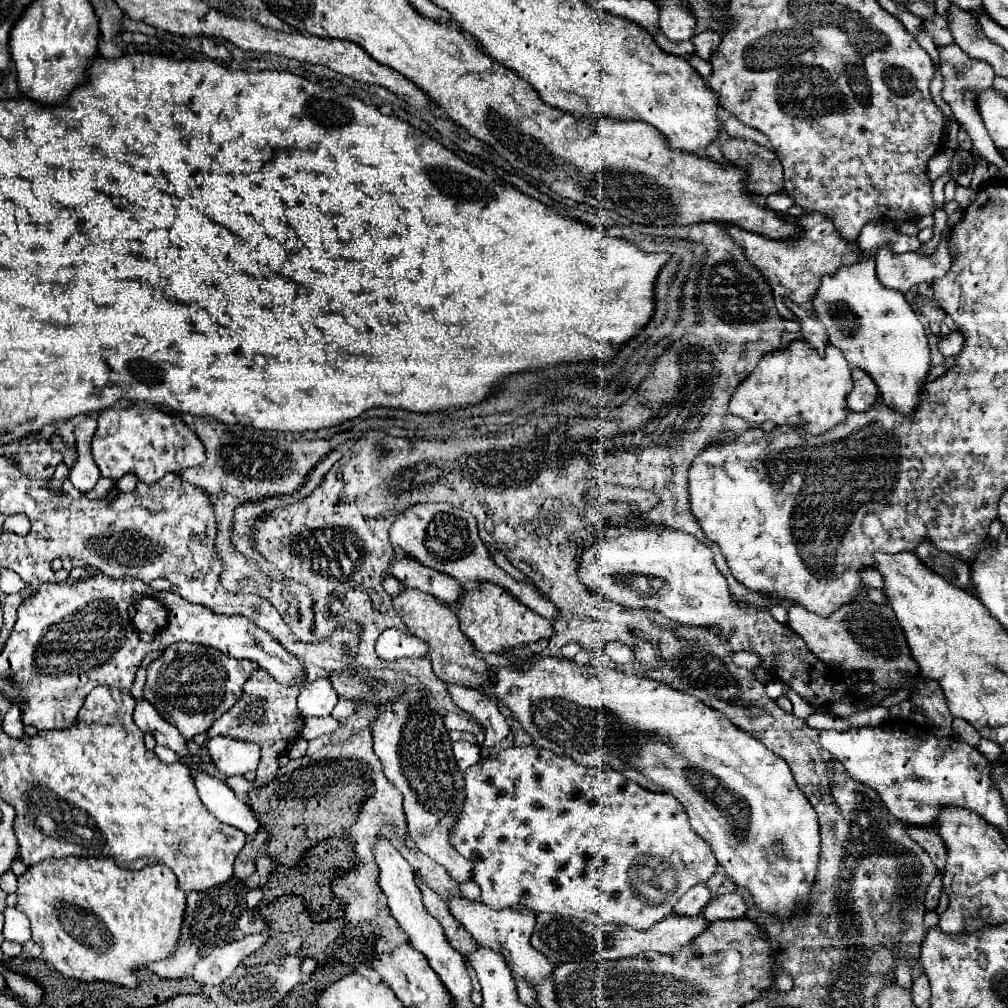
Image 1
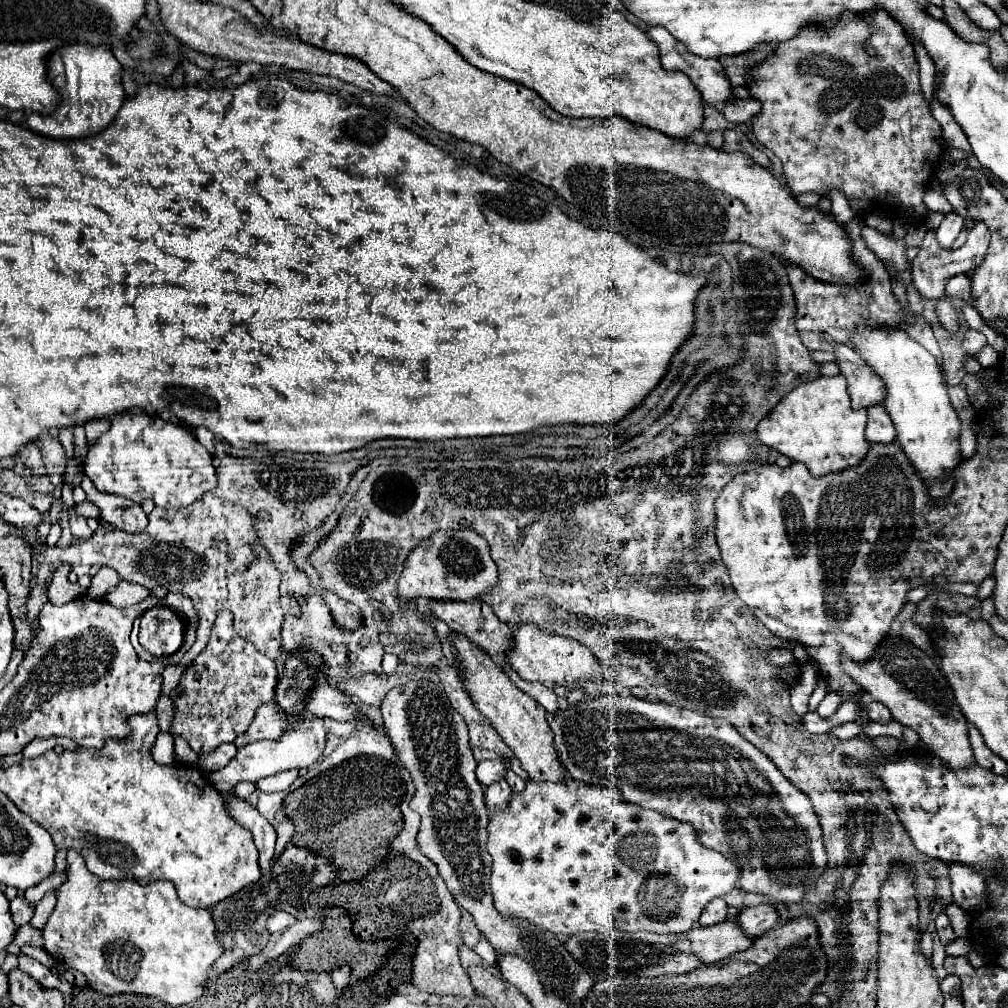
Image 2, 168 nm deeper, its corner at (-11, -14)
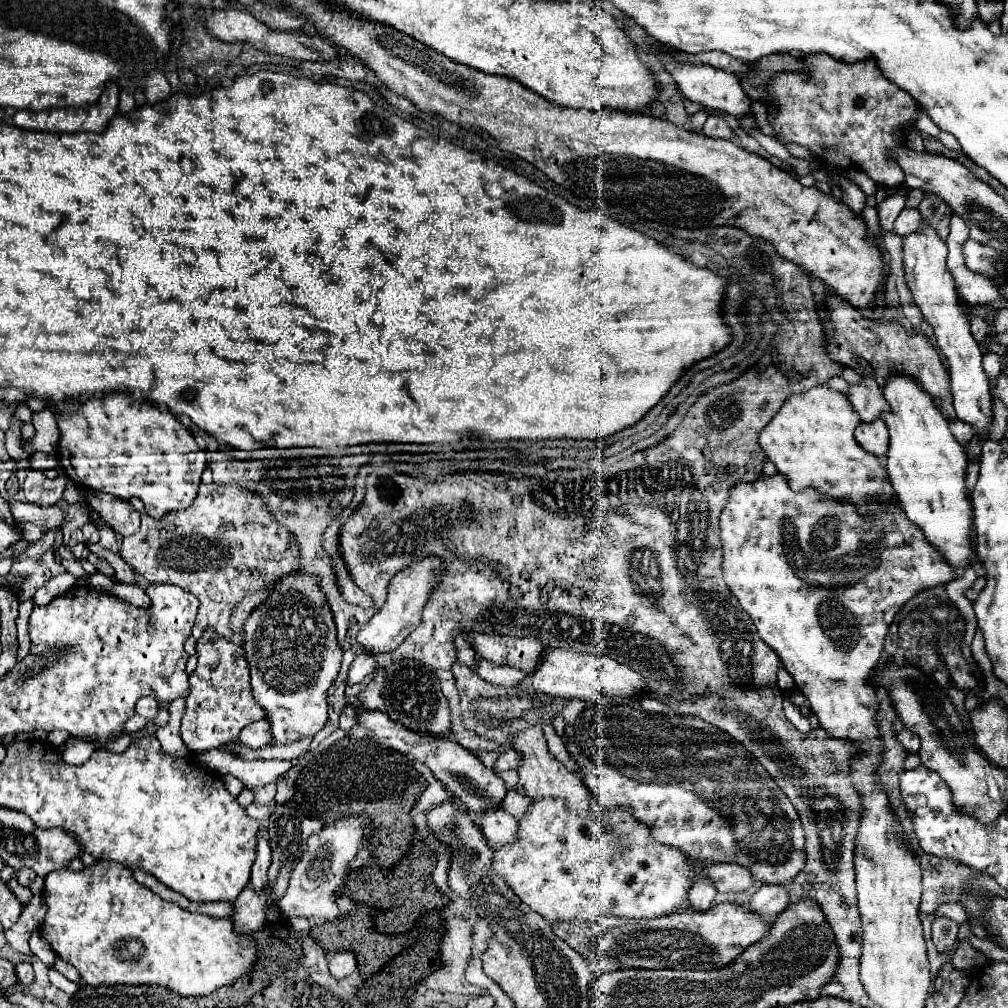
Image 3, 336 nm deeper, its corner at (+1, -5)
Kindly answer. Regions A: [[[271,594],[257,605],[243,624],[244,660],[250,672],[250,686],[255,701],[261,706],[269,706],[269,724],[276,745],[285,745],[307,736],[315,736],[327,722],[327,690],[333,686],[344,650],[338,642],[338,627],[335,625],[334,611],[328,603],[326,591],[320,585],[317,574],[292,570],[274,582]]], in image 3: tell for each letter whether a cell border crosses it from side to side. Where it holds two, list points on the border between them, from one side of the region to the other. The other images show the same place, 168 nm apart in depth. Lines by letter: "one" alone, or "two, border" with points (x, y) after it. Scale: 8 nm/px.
A: one

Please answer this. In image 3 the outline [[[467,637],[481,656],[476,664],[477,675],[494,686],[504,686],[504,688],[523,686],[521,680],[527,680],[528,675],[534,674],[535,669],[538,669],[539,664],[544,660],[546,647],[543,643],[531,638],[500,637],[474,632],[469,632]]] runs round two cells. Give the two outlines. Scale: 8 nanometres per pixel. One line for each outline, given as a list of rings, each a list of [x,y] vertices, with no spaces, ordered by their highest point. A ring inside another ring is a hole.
[[[467,634],[477,653],[496,666],[509,666],[527,676],[544,660],[546,647],[531,638],[500,637],[494,634]]]
[[[481,657],[476,664],[476,673],[480,678],[494,684],[494,686],[504,686],[504,688],[516,688],[523,686],[521,680],[527,680],[527,675],[521,670],[509,666],[496,666]]]

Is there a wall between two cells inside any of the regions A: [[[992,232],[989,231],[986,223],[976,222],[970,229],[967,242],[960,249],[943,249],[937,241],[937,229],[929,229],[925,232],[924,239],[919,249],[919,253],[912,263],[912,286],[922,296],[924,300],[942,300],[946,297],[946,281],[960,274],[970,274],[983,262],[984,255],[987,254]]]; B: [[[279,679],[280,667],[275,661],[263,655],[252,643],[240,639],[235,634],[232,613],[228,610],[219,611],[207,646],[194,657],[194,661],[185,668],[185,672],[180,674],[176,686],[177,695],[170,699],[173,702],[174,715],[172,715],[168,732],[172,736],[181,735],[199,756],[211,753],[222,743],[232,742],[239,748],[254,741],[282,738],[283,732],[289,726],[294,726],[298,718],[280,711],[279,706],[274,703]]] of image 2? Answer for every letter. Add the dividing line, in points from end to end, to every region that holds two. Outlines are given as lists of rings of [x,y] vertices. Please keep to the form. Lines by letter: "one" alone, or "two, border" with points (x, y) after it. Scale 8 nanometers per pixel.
A: one
B: two, border (273, 702), (262, 704), (255, 711), (249, 726), (231, 741)

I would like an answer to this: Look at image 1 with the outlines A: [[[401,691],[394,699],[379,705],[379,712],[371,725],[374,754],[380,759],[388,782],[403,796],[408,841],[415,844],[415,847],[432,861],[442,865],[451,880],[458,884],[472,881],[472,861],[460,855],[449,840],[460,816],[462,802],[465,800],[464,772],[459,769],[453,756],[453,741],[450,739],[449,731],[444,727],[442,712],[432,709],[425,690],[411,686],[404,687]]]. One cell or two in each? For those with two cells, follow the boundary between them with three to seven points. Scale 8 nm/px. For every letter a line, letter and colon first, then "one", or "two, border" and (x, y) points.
A: one

